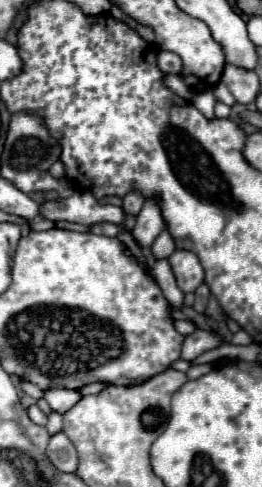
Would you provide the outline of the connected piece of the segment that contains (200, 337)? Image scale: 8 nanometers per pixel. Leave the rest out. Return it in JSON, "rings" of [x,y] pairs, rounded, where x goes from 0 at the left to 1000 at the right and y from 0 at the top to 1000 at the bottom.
{"rings":[[[748,678],[740,686],[710,690],[702,710],[695,710],[695,739],[740,739],[756,735],[771,723],[832,715],[840,706],[855,706],[855,694],[824,682],[786,682],[786,678]]]}

